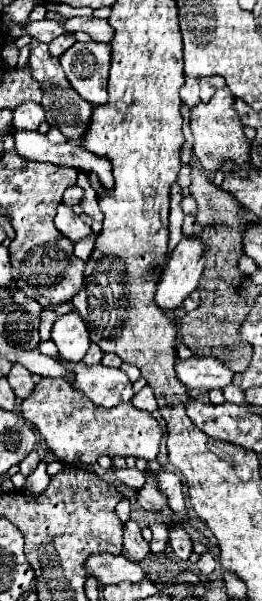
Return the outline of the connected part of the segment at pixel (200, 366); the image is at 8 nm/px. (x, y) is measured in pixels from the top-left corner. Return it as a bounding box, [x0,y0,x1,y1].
[174,358,234,390]

